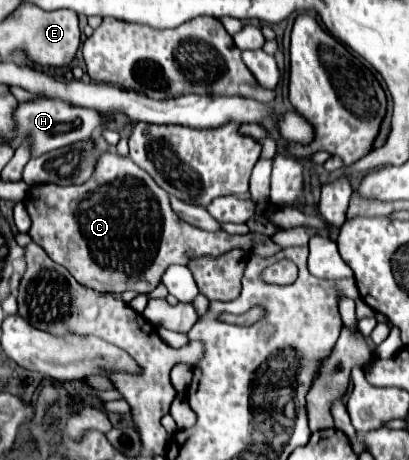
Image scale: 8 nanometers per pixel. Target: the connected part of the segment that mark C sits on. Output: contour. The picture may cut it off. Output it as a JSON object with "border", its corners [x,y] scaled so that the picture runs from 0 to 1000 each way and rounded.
{"border":[[[284,333],[244,337],[230,380],[191,407],[83,402],[59,446],[78,476],[68,502],[78,524],[161,580],[191,615],[240,637],[313,628],[362,641],[421,572],[460,576],[469,563],[533,559],[572,537],[611,546],[626,533],[631,554],[665,554],[685,541],[650,511],[494,502],[455,485],[421,459],[411,420],[323,346]]]}

